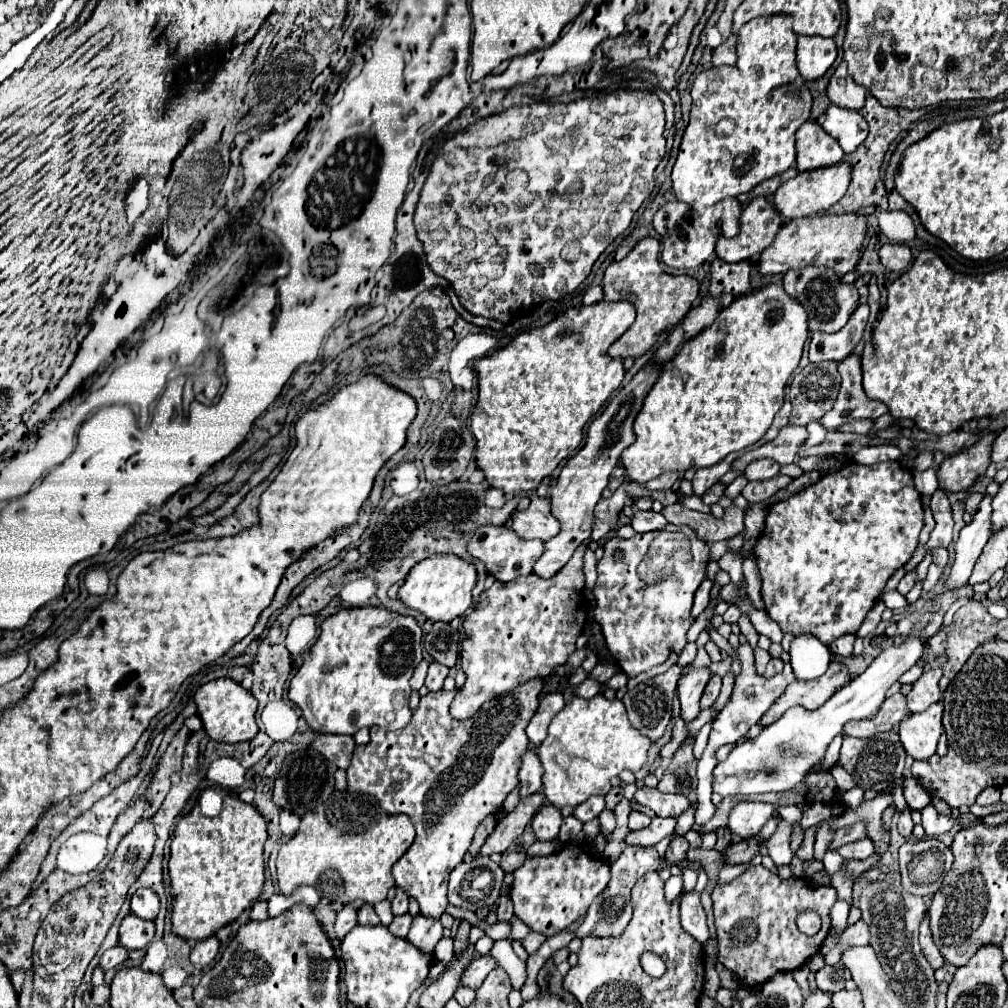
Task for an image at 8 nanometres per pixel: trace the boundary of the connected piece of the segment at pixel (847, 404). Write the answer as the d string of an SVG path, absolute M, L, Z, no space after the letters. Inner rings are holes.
M851 354L851 358L845 358L839 362L839 374L843 378L839 396L835 400L835 406L831 412L825 414L823 426L827 430L835 430L845 422L859 420L859 418L879 418L887 414L887 406L877 400L869 400L863 392L863 386L859 382L859 358Z

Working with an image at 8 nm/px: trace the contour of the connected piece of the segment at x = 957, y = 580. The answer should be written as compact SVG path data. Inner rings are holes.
M985 494L971 524L967 524L961 530L957 546L955 546L955 564L953 564L951 574L947 578L949 586L961 586L969 580L971 570L983 552L983 546L989 542L991 532L993 532L991 502L993 502L993 496Z

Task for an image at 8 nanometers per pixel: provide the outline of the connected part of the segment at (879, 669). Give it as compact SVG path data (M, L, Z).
M931 612L921 616L921 622L915 626L913 634L907 636L907 642L901 646L891 646L883 650L871 666L855 676L847 686L837 690L823 706L817 710L805 710L801 706L789 708L777 722L767 726L757 738L739 742L727 760L719 762L713 770L713 792L721 796L737 794L763 794L763 792L787 792L793 790L803 778L823 760L827 746L833 736L843 730L843 724L857 718L867 718L879 710L885 700L885 692L897 678L907 672L923 654L923 642L919 640L919 628L927 624Z

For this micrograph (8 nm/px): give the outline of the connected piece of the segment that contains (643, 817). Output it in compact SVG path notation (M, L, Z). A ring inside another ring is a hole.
M631 812L631 816L629 816L629 828L631 830L641 830L641 828L649 826L649 822L651 822L651 818L643 812Z

